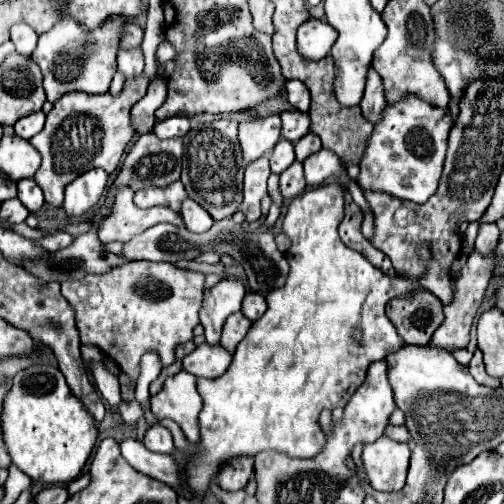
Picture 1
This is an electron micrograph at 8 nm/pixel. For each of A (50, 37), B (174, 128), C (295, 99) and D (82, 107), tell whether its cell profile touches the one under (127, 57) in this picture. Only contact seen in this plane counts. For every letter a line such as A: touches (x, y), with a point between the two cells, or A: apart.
A: touches (116, 60)
B: apart
C: apart
D: touches (134, 77)

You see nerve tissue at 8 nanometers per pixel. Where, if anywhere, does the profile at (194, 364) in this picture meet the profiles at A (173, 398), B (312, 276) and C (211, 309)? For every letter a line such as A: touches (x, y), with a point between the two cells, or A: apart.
A: touches (190, 373)
B: touches (221, 374)
C: touches (211, 344)

